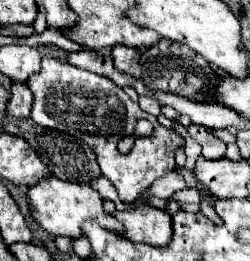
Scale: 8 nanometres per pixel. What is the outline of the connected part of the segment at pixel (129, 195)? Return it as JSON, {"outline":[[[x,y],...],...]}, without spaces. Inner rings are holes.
{"outline":[[[45,55],[41,71],[27,77],[27,85],[33,91],[31,119],[43,127],[59,129],[63,133],[75,135],[77,139],[83,139],[96,153],[101,175],[115,185],[119,199],[125,205],[135,203],[139,195],[145,193],[155,179],[163,177],[163,173],[175,171],[173,151],[177,145],[183,145],[183,139],[175,131],[165,133],[165,137],[159,137],[163,145],[135,145],[127,155],[119,153],[119,139],[125,135],[133,135],[135,123],[139,119],[149,119],[153,123],[153,135],[163,133],[163,129],[161,125],[157,125],[157,119],[153,115],[141,111],[139,105],[133,103],[127,97],[127,93],[121,87],[117,87],[111,79],[77,69],[65,61],[59,61],[57,57]]]}

